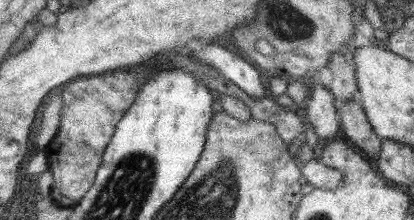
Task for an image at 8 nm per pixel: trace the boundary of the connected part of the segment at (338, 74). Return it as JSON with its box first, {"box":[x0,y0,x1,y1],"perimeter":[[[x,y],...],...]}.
{"box":[328,52,358,104],"perimeter":[[[334,52],[330,55],[328,68],[332,70],[332,82],[328,88],[337,102],[337,104],[352,101],[357,98],[358,84],[356,82],[355,69],[346,62],[342,53]]]}

